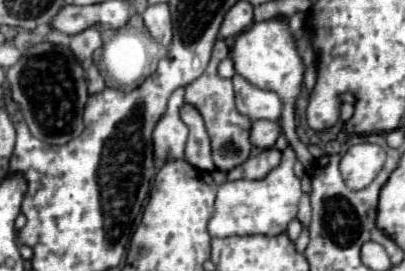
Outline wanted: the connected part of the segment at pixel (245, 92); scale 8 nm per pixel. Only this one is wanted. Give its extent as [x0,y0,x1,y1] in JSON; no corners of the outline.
[232,75,282,121]

